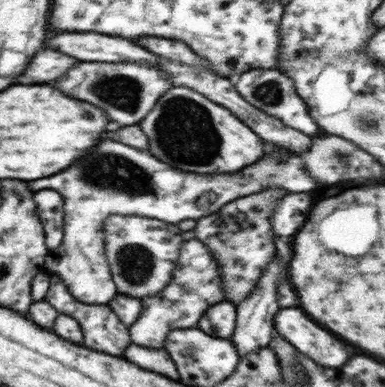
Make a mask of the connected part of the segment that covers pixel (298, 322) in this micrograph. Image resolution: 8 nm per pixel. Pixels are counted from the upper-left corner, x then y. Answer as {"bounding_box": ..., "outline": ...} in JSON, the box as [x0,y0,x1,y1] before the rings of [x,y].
{"bounding_box":[274,308,357,368],"outline":[[[280,308],[274,318],[274,330],[301,354],[324,367],[339,368],[347,362],[351,352],[357,352],[347,346],[343,350],[343,342],[317,326],[299,308]]]}

